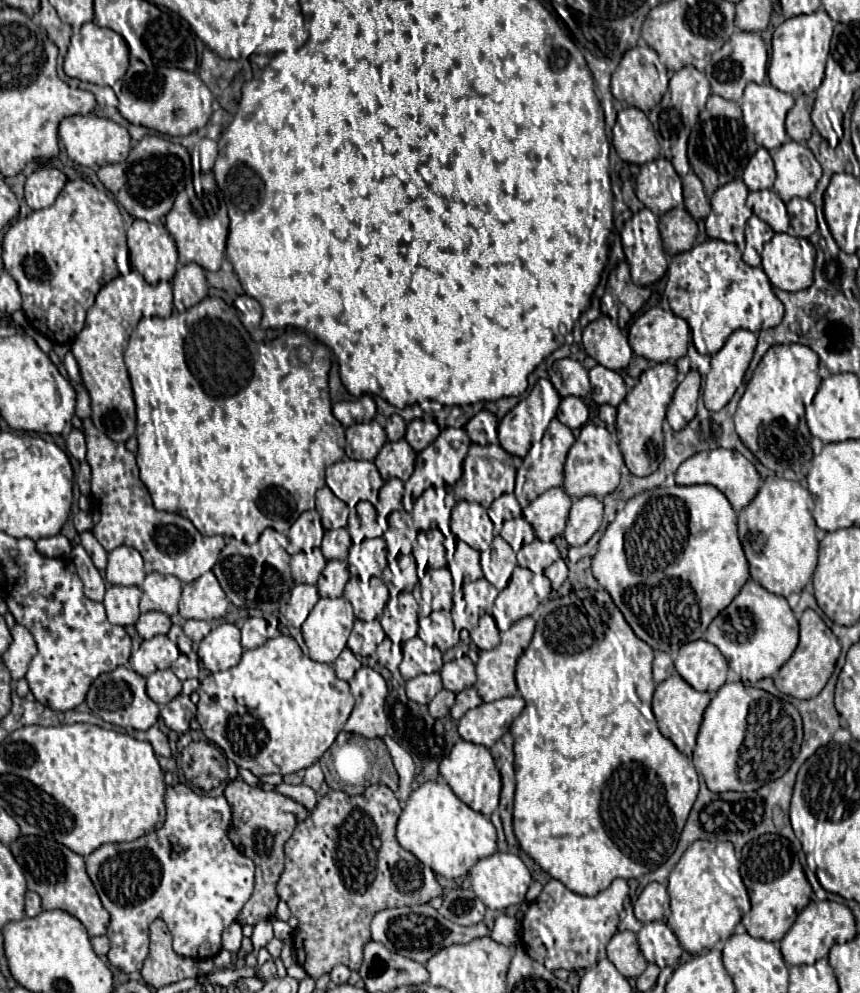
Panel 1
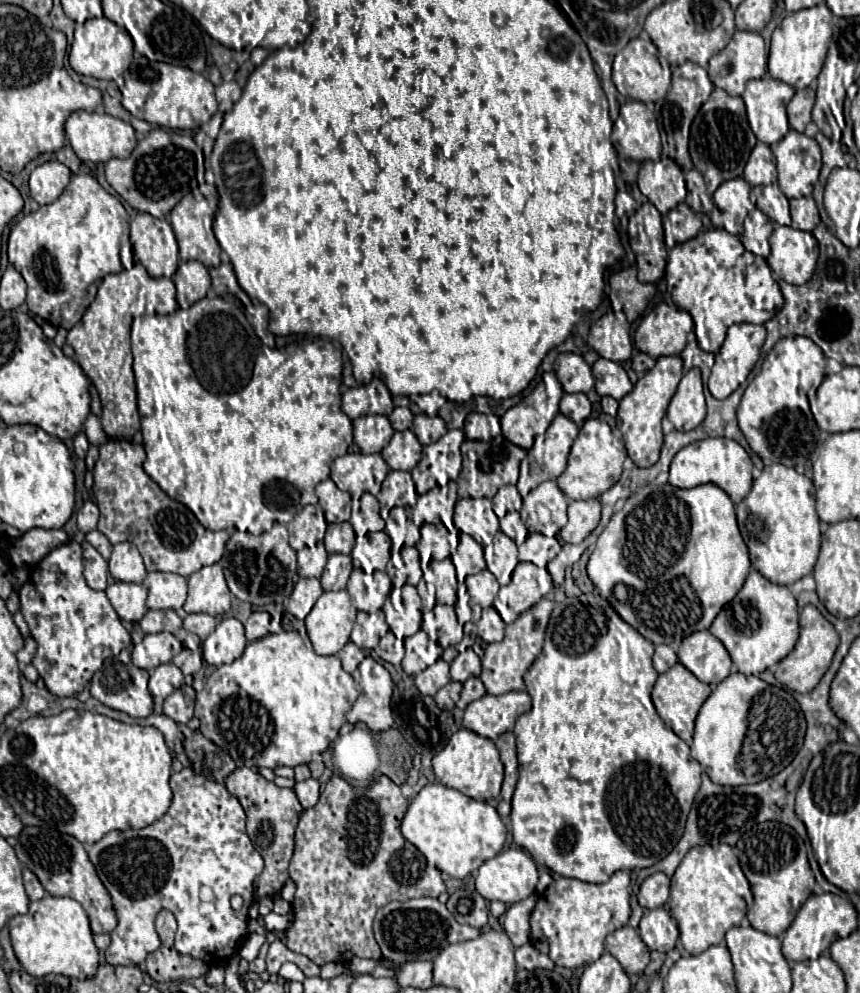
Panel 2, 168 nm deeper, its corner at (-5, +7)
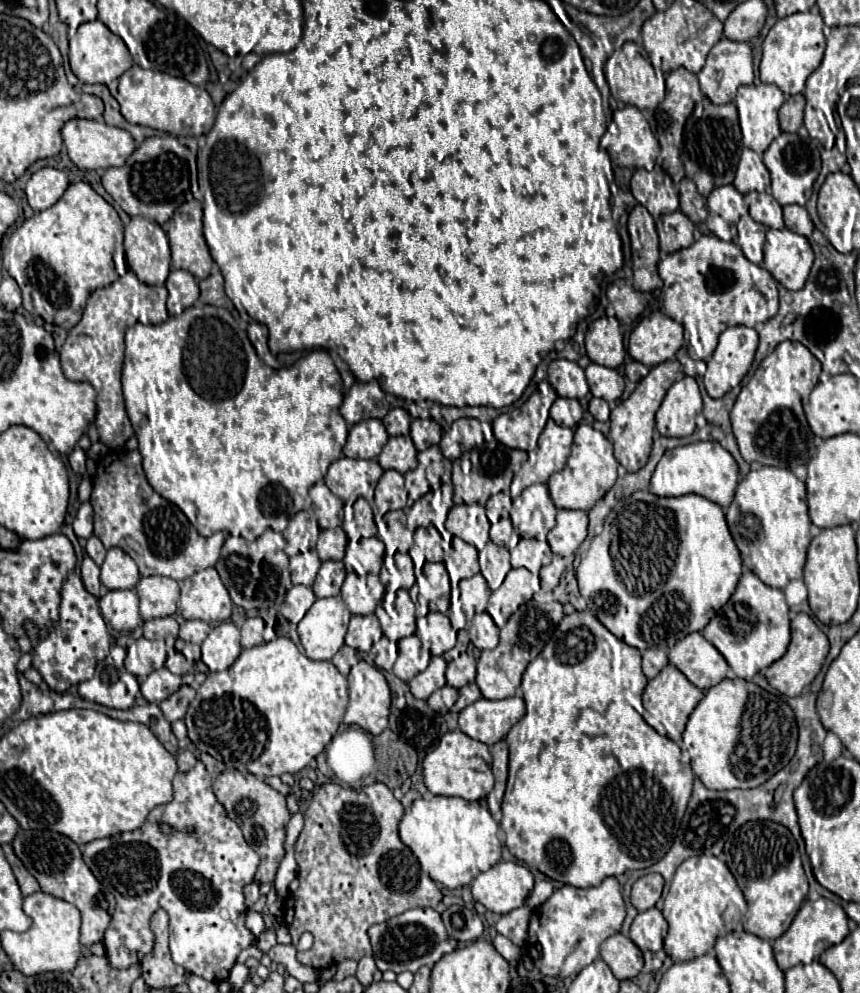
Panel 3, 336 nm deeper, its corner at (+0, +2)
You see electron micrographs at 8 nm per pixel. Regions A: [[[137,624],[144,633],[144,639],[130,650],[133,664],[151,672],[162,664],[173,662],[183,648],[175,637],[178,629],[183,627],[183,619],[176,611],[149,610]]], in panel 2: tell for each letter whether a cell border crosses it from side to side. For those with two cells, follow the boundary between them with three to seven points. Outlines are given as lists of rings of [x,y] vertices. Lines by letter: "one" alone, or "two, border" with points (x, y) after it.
A: two, border (174, 634), (169, 631), (162, 631), (146, 633), (144, 635)

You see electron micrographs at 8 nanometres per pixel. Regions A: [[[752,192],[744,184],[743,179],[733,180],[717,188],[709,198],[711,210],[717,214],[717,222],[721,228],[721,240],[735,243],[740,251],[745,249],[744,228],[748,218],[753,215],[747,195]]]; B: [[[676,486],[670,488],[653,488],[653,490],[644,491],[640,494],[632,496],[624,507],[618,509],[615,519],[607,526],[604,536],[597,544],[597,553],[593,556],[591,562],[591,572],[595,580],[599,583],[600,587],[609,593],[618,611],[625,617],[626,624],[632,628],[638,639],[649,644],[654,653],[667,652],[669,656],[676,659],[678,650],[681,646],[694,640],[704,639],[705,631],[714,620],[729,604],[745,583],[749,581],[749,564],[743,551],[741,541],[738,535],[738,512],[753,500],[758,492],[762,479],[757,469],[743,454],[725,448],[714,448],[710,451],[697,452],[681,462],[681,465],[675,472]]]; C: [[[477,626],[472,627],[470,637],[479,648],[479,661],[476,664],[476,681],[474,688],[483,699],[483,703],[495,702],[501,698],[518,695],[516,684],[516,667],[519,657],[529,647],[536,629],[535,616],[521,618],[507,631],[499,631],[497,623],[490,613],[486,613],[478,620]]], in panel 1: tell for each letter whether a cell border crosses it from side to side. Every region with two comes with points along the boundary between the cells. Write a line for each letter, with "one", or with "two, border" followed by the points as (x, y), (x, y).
A: one
B: two, border (676, 486), (700, 483), (714, 485), (726, 497), (737, 513)
C: two, border (500, 631), (499, 642), (490, 649), (480, 651)

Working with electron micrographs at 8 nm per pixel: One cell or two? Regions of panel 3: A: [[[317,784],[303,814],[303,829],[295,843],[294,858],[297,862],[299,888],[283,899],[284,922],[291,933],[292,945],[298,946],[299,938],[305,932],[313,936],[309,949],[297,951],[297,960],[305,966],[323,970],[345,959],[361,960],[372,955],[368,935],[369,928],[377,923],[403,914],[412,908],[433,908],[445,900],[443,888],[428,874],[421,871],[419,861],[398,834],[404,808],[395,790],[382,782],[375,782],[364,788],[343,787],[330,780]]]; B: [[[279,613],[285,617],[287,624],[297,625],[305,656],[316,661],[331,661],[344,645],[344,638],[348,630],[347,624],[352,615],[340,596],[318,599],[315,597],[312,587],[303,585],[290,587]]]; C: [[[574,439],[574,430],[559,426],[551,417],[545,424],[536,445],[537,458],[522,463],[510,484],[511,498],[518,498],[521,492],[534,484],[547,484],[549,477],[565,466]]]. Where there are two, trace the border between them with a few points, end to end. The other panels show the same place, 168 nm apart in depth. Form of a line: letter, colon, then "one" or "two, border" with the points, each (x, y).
A: one
B: two, border (317, 598), (304, 613), (297, 625)
C: one

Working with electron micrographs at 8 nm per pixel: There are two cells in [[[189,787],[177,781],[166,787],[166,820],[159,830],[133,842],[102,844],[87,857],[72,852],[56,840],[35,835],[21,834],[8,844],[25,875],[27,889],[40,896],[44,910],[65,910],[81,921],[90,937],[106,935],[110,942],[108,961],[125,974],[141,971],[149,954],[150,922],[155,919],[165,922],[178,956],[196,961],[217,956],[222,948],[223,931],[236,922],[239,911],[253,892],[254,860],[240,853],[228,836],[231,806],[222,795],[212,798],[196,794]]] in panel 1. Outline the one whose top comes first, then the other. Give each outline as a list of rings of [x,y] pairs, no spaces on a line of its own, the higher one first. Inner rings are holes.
[[[175,782],[172,786],[166,787],[165,790],[165,807],[166,807],[166,820],[163,826],[155,832],[144,834],[133,840],[133,842],[121,842],[121,843],[106,843],[102,844],[97,850],[85,857],[87,875],[93,882],[95,890],[103,903],[103,907],[110,914],[110,924],[107,927],[106,936],[110,942],[110,949],[106,955],[110,964],[115,966],[124,972],[125,974],[131,974],[132,972],[141,971],[141,967],[144,964],[144,960],[147,959],[150,947],[150,922],[155,919],[160,919],[165,922],[167,929],[172,937],[172,947],[175,954],[186,958],[193,958],[193,960],[207,960],[207,958],[213,958],[217,956],[217,953],[222,948],[222,935],[233,922],[236,922],[236,918],[239,911],[245,905],[245,902],[249,900],[254,889],[254,875],[255,875],[255,863],[254,860],[244,856],[240,853],[240,849],[234,845],[229,839],[228,831],[232,824],[232,808],[229,806],[227,800],[221,795],[216,798],[212,798],[206,794],[196,794],[193,792],[190,786]]]
[[[21,834],[17,840],[8,844],[8,848],[25,875],[27,889],[40,896],[44,910],[65,910],[81,921],[90,937],[106,935],[110,914],[103,907],[95,886],[87,875],[84,856],[72,852],[56,840],[35,835]]]

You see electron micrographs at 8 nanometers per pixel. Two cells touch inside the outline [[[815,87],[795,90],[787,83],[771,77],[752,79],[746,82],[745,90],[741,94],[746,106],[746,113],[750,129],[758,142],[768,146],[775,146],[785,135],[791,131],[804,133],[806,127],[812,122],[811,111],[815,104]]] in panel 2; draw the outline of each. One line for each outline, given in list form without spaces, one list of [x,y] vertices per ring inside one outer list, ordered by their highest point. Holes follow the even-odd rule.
[[[771,77],[746,82],[741,94],[750,129],[758,142],[775,146],[791,131],[787,105],[795,95],[794,87]]]
[[[815,87],[795,90],[795,95],[787,105],[787,117],[791,130],[804,133],[806,127],[812,122],[811,111],[815,104]]]

